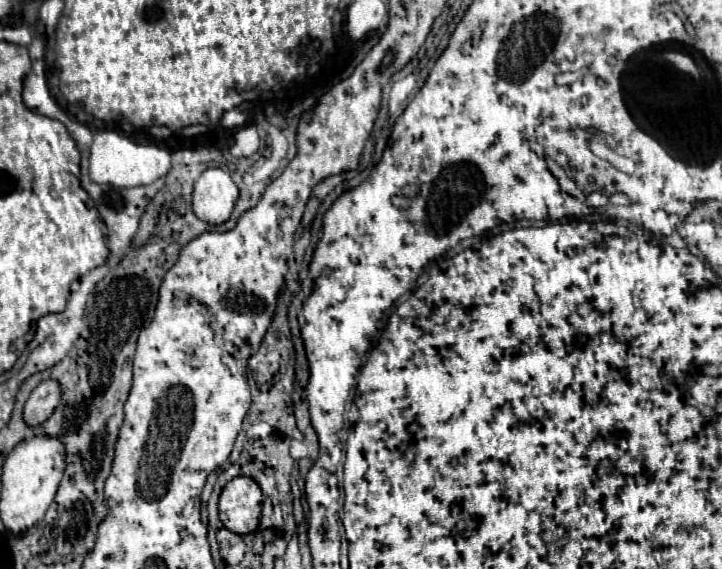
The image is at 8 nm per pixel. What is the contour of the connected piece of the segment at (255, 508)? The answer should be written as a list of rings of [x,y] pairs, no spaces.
[[[235,477],[221,491],[219,519],[229,531],[249,535],[259,527],[261,501],[261,489],[251,477]]]

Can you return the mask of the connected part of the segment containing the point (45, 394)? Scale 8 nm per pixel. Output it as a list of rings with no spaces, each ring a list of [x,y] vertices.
[[[57,381],[39,383],[23,407],[25,423],[29,427],[41,425],[53,413],[53,409],[59,405],[59,401],[61,401],[61,389],[59,389]]]

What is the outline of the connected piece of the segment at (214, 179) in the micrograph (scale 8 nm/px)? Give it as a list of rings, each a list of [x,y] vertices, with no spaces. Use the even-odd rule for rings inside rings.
[[[207,169],[193,189],[193,213],[209,225],[221,225],[231,217],[237,197],[239,189],[227,171]]]

